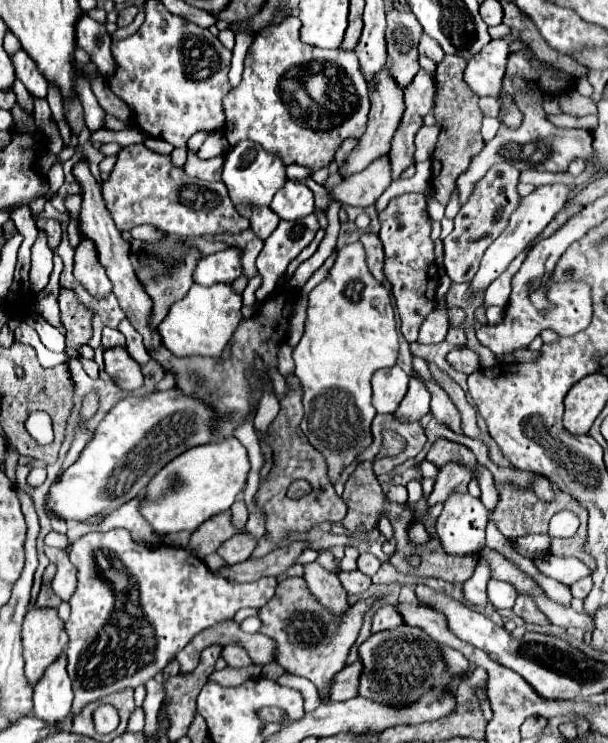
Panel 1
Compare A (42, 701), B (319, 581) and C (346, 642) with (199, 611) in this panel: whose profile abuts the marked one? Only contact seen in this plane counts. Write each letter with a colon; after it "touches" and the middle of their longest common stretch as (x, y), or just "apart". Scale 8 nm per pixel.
A: touches (70, 683)
B: apart
C: touches (272, 596)

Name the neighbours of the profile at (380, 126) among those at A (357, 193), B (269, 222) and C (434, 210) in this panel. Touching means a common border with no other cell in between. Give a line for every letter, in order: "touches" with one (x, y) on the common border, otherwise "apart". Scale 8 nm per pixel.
A: touches (365, 167)
B: apart
C: apart

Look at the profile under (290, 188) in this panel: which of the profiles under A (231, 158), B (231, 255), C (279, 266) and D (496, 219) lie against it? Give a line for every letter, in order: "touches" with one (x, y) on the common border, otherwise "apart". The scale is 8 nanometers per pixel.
A: touches (277, 191)
B: apart
C: touches (298, 218)
D: apart

